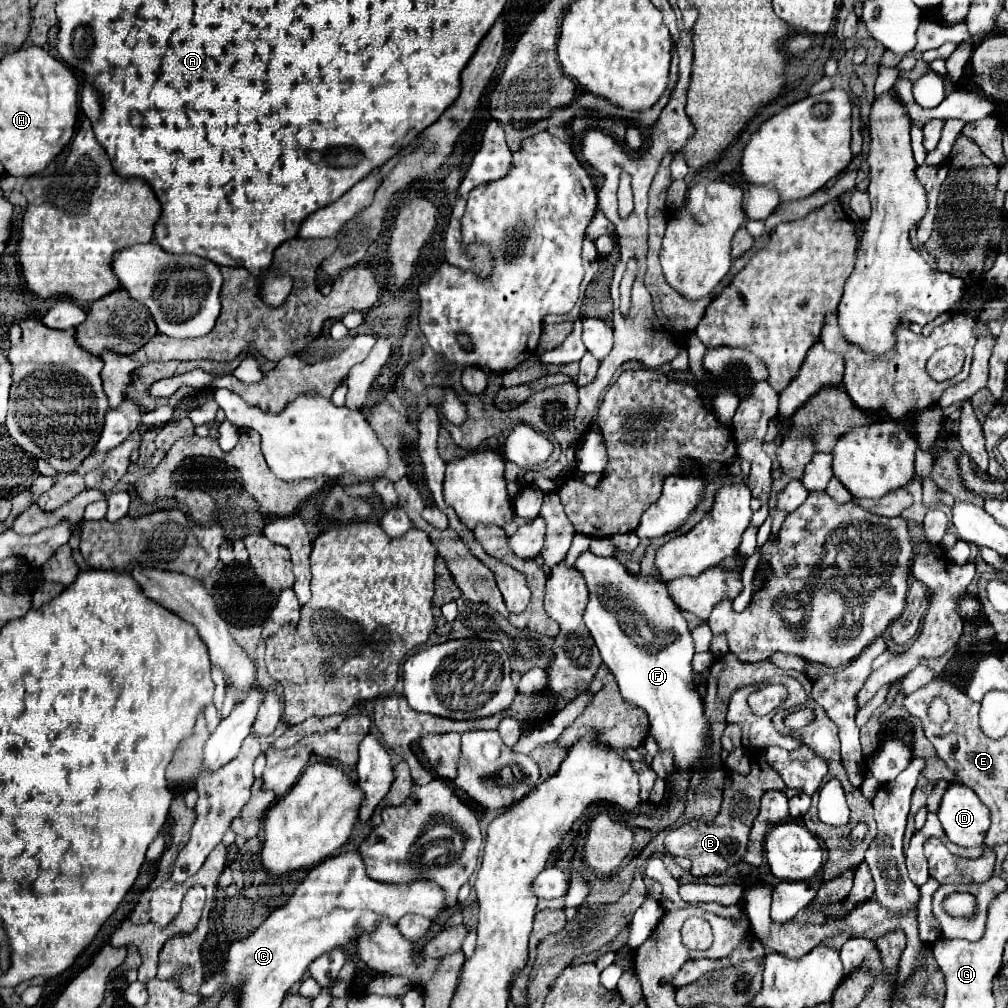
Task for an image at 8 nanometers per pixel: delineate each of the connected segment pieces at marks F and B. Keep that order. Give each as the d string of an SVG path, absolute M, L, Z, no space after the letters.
M592 551L580 553L580 557L576 559L574 567L582 573L582 577L584 577L586 585L588 585L588 591L590 591L590 603L588 603L586 613L584 613L584 623L586 623L586 627L588 627L588 631L592 633L592 637L594 637L594 641L596 641L596 647L600 649L600 655L602 655L604 663L608 665L608 669L610 669L612 675L616 677L616 683L618 683L618 687L620 687L622 697L624 697L626 701L630 701L630 703L636 703L638 707L642 707L642 709L646 711L646 715L648 715L648 719L650 719L650 733L658 739L660 751L666 751L666 749L674 751L676 769L678 769L678 771L688 771L690 767L694 769L696 763L698 763L698 759L700 759L700 755L702 755L704 751L708 751L708 745L710 745L710 743L708 743L708 721L704 719L704 703L702 703L702 699L700 699L700 695L698 695L698 691L696 691L696 687L694 687L694 683L692 683L692 665L690 665L690 661L692 661L692 655L694 655L694 643L692 643L692 637L690 637L686 619L684 619L682 613L680 613L680 607L678 607L678 605L672 601L672 597L670 597L670 591L668 591L668 587L666 587L666 581L654 579L654 577L636 579L634 575L630 575L630 573L626 571L626 567L624 567L618 559L614 559L614 557L596 557Z
M756 755L752 759L750 775L746 775L746 777L742 777L738 773L726 775L724 791L722 791L722 809L714 817L714 823L690 819L686 825L682 825L666 835L664 849L672 857L688 857L692 861L694 877L726 871L730 865L736 865L744 859L748 833L752 829L754 817L758 815L760 799L770 789L784 789L784 781L780 781L780 775L764 761L762 755Z

